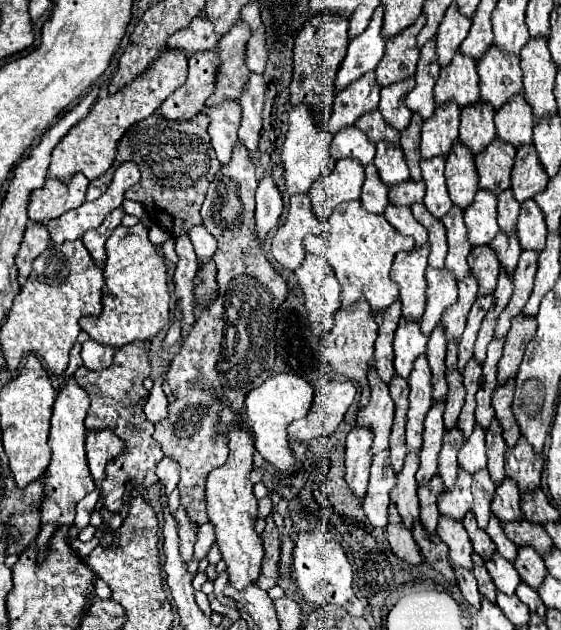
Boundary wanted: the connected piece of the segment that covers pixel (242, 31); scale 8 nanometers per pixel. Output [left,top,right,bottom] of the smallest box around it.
[207,22,251,108]

